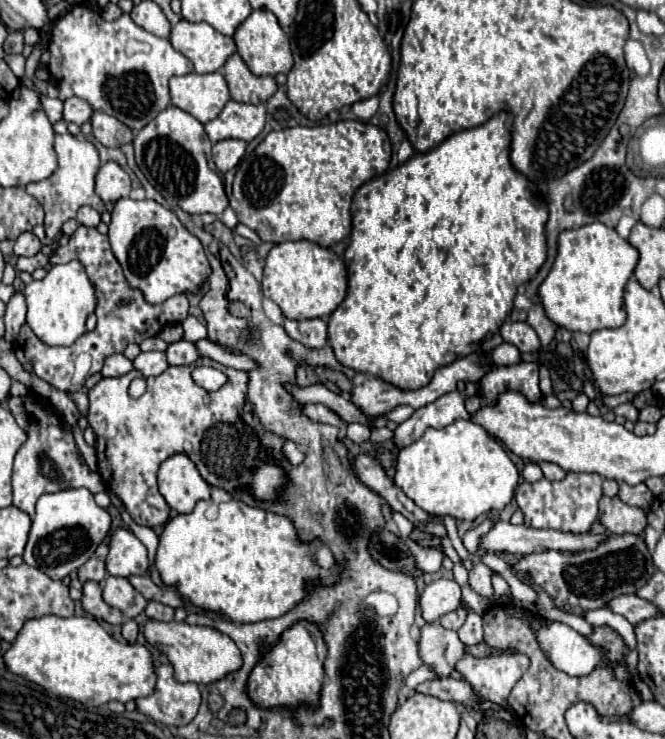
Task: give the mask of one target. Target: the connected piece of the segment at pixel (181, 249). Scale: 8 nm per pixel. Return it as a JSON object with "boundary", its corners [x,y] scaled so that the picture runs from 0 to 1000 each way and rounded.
{"boundary":[[[177,269],[162,321],[192,386],[214,394],[220,410],[232,413],[271,396],[298,396],[319,372],[301,323],[292,321],[256,283],[235,272]]]}

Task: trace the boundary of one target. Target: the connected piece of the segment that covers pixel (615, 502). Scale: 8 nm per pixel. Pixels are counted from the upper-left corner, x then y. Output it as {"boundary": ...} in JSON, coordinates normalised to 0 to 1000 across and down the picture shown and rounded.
{"boundary":[[[905,673],[902,678],[902,708],[923,724],[962,724],[971,710],[971,694],[962,686],[935,681],[929,673]]]}

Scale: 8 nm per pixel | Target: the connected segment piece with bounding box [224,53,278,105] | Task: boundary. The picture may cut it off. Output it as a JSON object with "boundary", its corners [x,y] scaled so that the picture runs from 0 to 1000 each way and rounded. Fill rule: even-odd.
{"boundary":[[[358,72],[340,83],[337,107],[343,112],[346,131],[358,139],[379,139],[379,142],[400,139],[418,120],[412,104],[379,101]]]}

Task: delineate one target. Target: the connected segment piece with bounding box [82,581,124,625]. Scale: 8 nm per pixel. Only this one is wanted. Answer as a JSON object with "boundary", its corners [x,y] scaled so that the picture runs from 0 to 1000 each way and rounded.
{"boundary":[[[129,786],[126,789],[126,808],[123,808],[123,821],[126,827],[132,827],[135,832],[147,835],[147,838],[156,838],[168,846],[180,846],[186,840],[183,829],[168,824],[156,811],[153,811],[153,792],[144,789],[144,786]]]}

